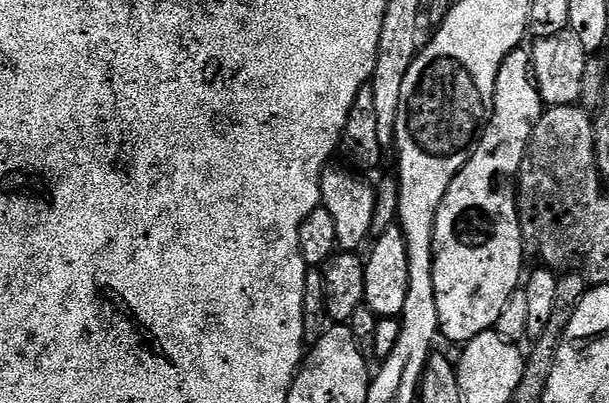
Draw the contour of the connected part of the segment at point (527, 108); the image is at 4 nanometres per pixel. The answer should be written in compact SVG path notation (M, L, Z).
M519 46L504 58L500 74L496 78L494 110L475 143L468 162L458 172L458 177L448 186L444 202L436 214L434 227L434 273L436 286L436 314L441 339L451 340L464 346L472 338L491 331L500 314L503 314L508 298L519 291L524 280L522 272L522 223L518 217L518 194L515 177L518 175L532 130L544 111L542 96L532 75L532 56L525 47Z

